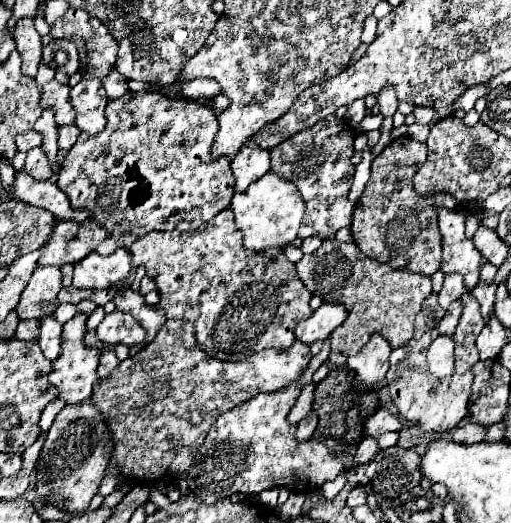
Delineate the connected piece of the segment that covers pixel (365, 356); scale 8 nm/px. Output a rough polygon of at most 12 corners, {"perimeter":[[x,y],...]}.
{"perimeter":[[373,335],[347,365],[355,391],[373,389],[389,369],[389,343]]}

